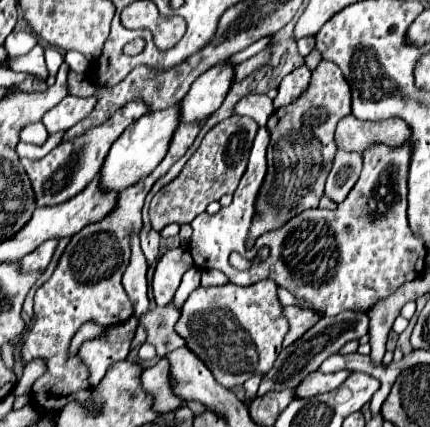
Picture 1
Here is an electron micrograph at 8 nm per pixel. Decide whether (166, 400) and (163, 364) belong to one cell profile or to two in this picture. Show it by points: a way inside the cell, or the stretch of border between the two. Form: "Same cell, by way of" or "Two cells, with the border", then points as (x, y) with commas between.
Same cell, by way of (163, 382)

